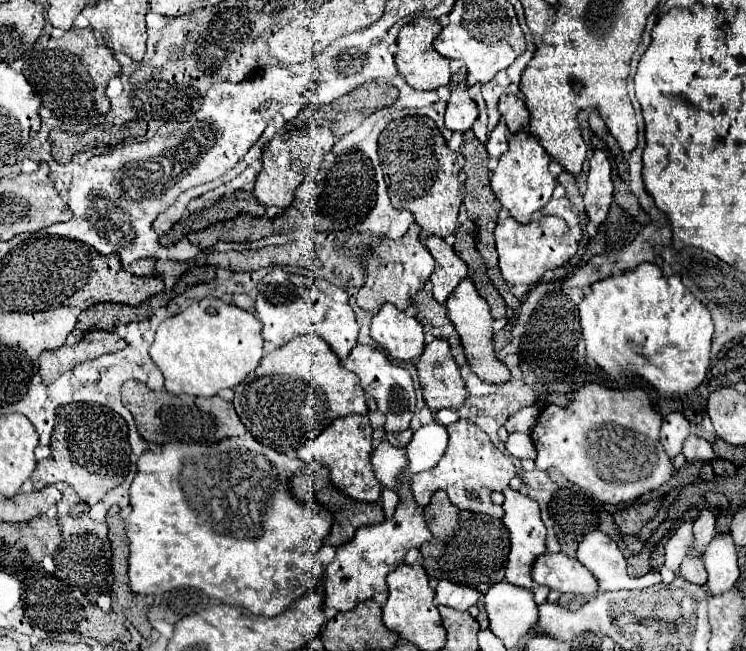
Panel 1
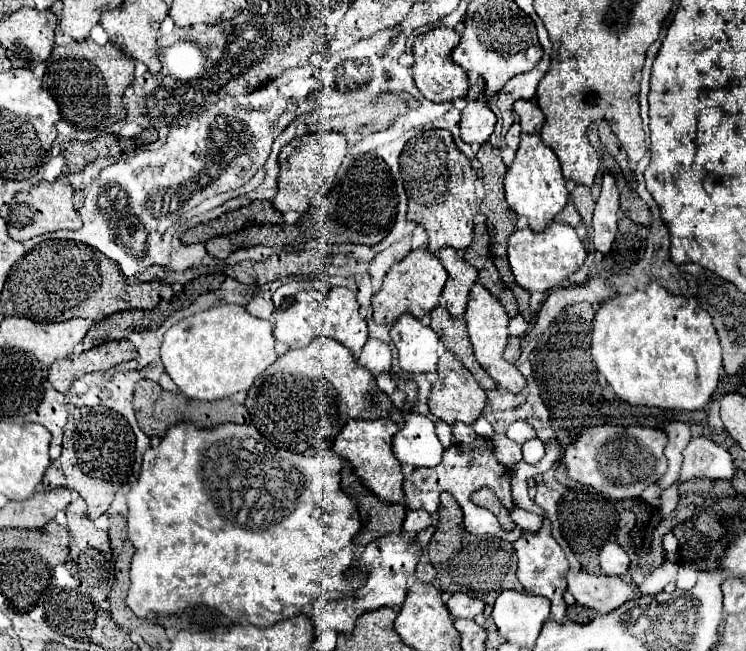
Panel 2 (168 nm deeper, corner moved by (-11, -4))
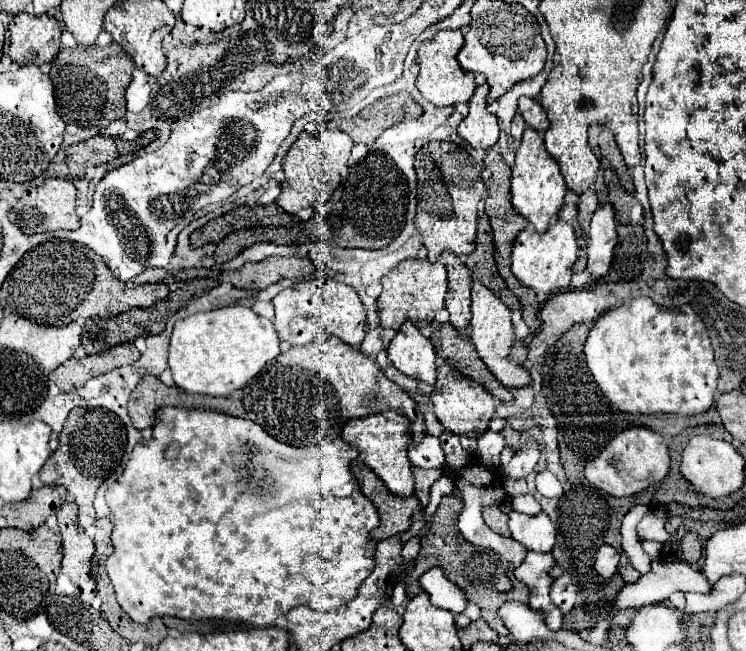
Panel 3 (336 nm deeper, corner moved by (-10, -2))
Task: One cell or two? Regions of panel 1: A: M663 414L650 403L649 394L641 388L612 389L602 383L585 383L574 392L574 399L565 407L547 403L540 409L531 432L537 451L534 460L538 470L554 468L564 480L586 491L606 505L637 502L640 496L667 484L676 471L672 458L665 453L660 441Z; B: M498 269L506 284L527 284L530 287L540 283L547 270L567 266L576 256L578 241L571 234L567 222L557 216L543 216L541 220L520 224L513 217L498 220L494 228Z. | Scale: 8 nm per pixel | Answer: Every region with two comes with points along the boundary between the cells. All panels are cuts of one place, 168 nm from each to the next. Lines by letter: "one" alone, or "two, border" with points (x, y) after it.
A: one
B: one

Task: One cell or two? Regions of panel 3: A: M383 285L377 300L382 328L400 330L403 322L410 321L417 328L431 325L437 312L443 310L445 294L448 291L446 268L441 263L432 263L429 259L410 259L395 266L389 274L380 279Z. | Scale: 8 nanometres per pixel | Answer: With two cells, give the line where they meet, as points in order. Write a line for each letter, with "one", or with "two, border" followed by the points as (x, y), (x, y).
A: one

